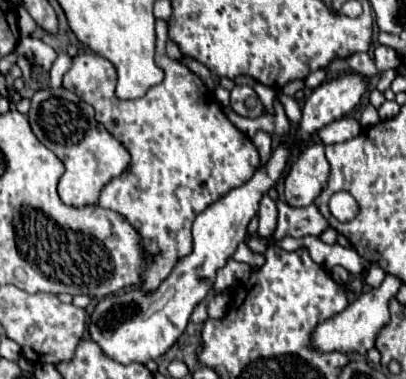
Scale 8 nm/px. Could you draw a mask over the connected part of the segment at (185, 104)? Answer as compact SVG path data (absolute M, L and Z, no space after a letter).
M157 21L157 65L165 71L165 79L151 87L145 97L135 101L121 101L115 97L115 81L117 73L113 65L95 55L95 53L79 53L73 57L73 67L63 77L63 87L85 99L93 105L95 117L103 127L119 139L131 153L131 163L119 177L109 181L99 197L99 205L107 207L127 219L131 227L137 229L141 237L143 249L151 255L151 263L145 271L141 271L141 283L139 289L145 293L153 293L163 279L171 275L171 269L175 267L179 257L185 257L189 253L189 241L191 241L191 223L193 219L205 211L211 203L225 197L231 189L245 185L253 173L259 169L259 153L251 139L241 133L225 115L221 105L215 101L213 91L185 65L171 59L165 51L165 35L167 35L167 23Z

